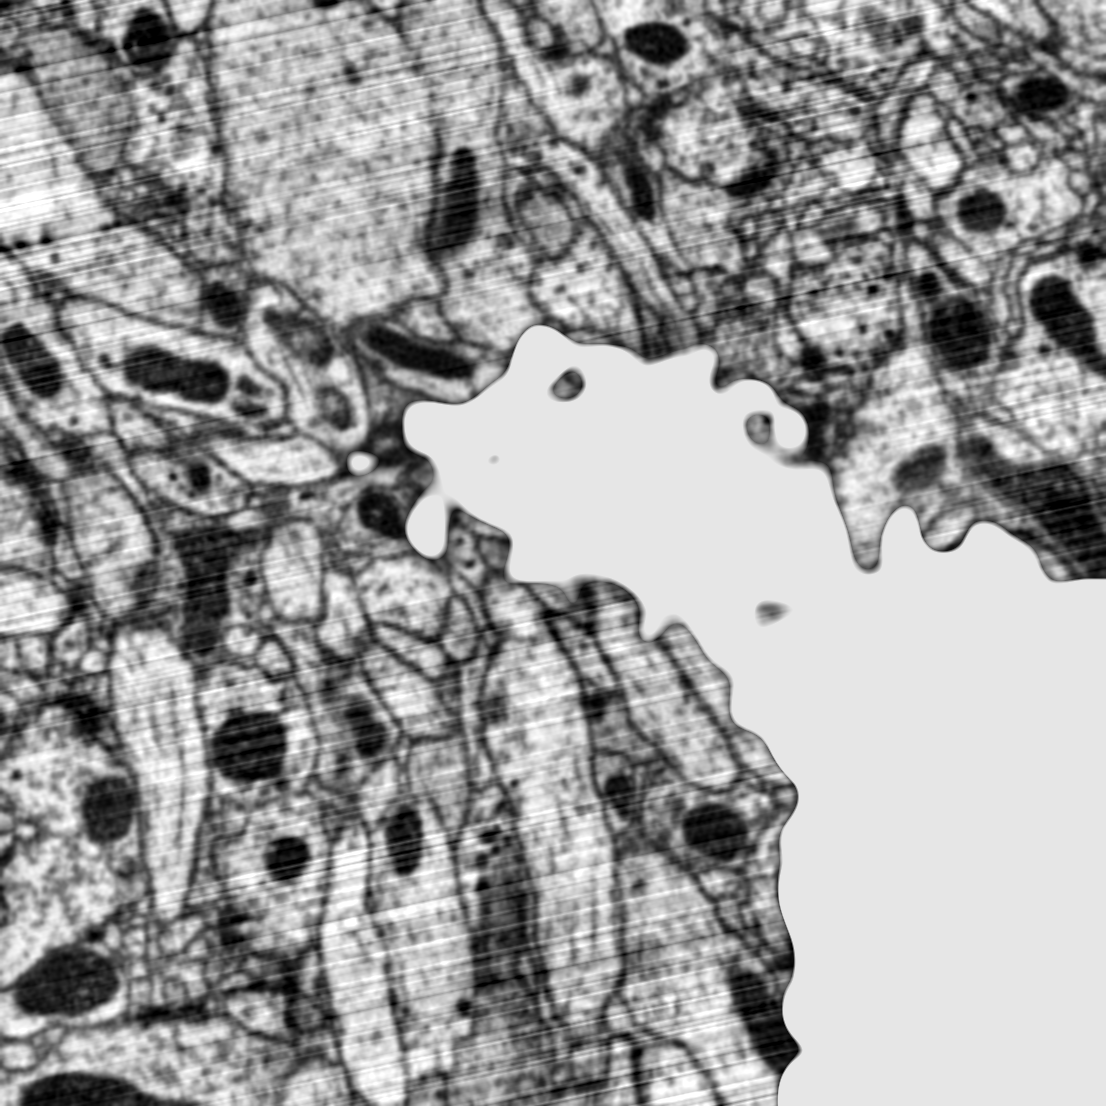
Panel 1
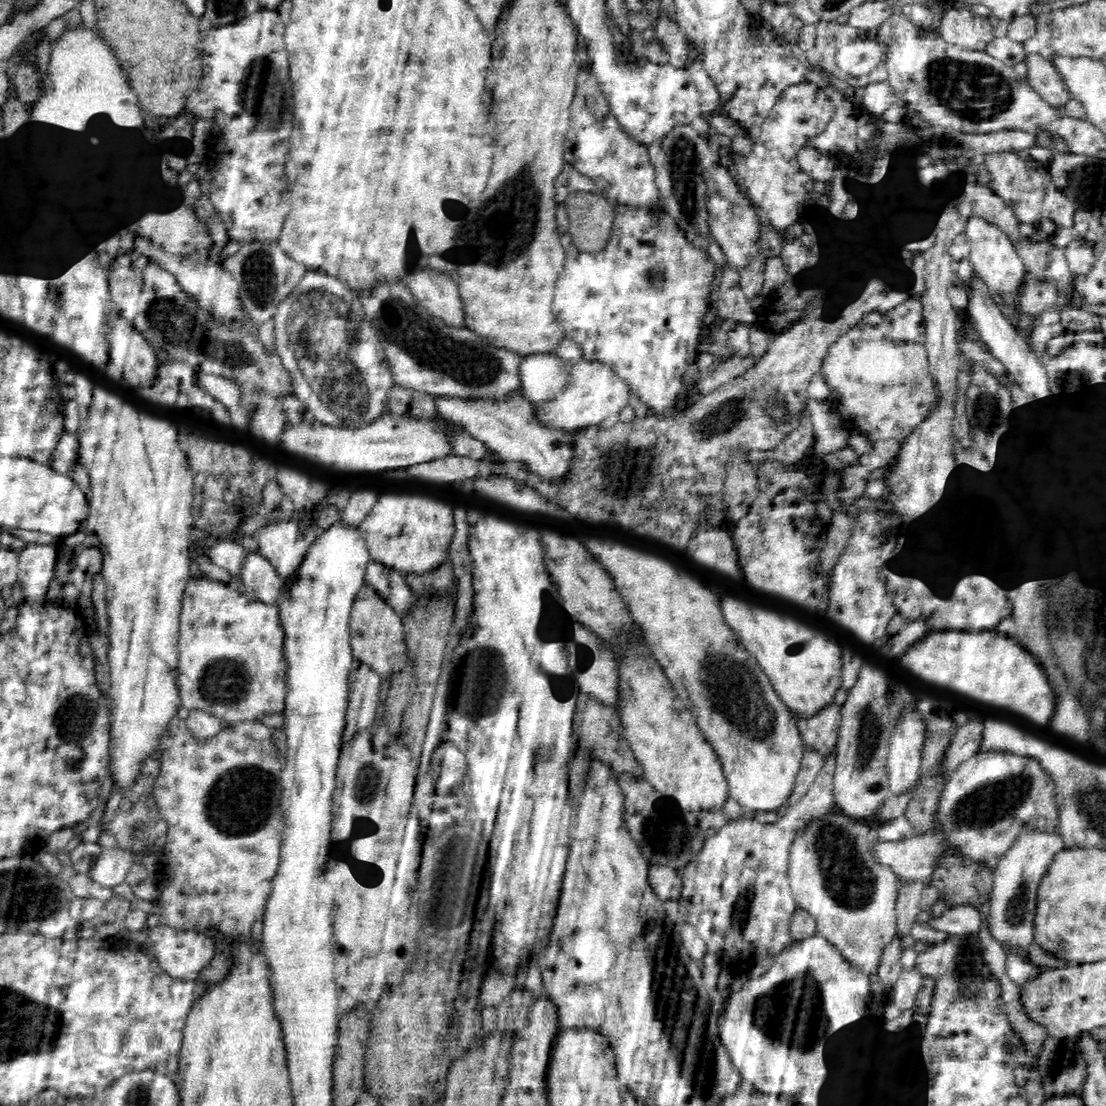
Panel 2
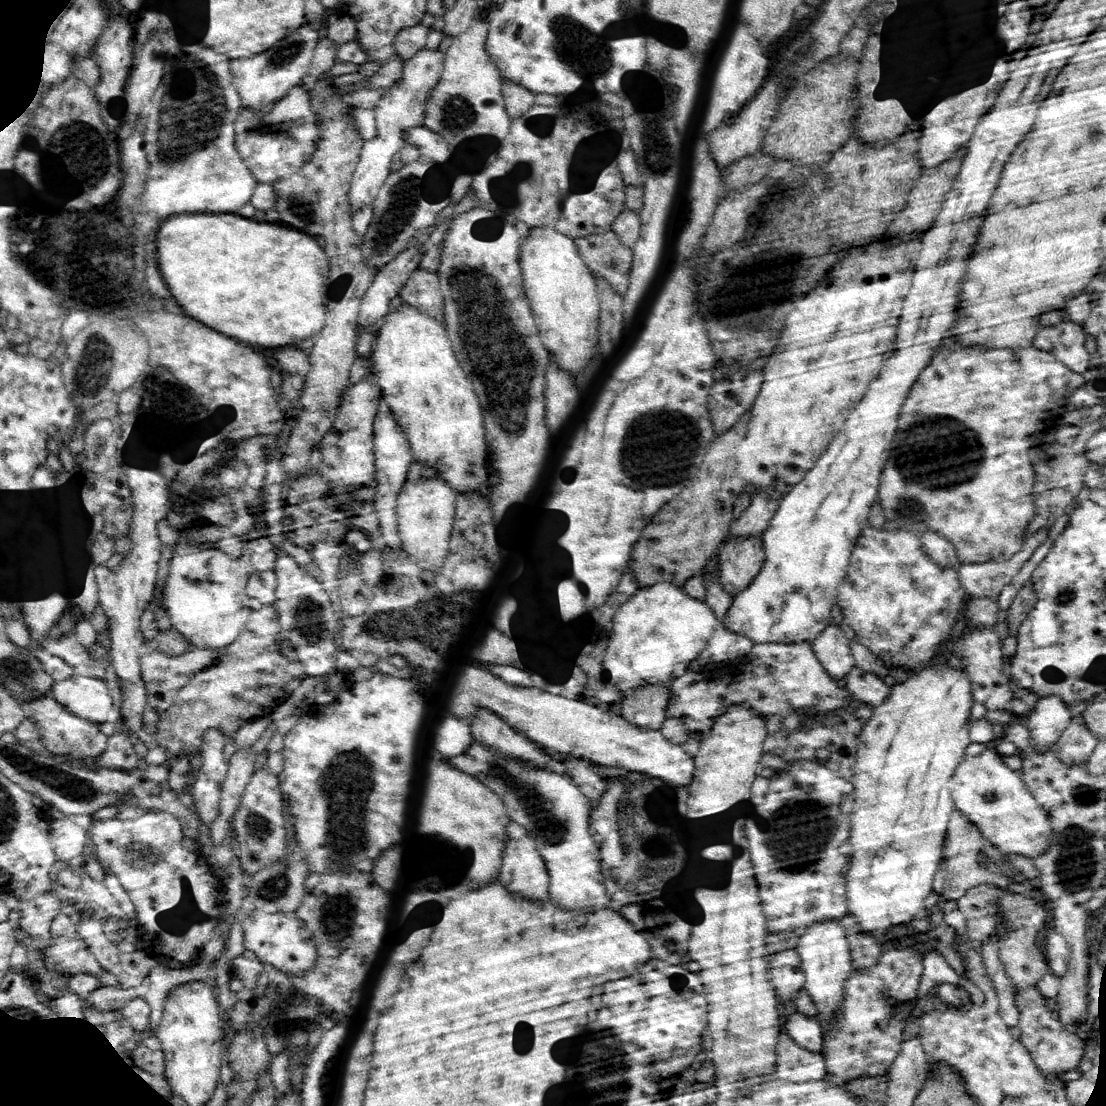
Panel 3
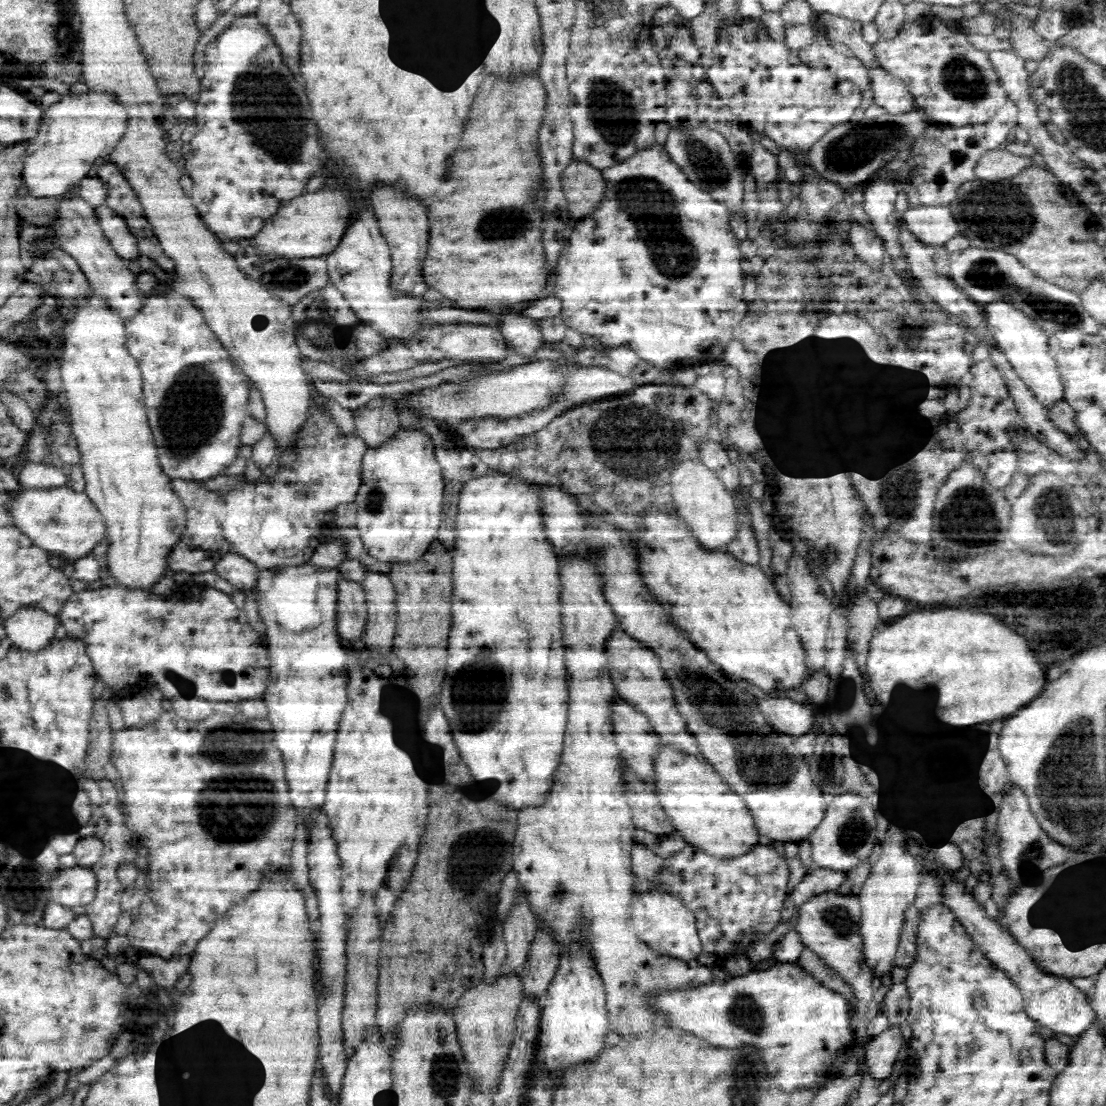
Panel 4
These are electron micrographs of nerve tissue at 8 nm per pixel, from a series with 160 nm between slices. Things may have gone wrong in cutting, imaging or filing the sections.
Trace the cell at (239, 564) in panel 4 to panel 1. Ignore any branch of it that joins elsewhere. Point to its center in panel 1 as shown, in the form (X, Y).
(272, 658)

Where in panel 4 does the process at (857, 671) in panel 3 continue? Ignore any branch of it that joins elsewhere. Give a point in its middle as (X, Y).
(197, 561)

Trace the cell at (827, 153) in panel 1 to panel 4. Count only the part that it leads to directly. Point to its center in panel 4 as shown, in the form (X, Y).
(934, 226)

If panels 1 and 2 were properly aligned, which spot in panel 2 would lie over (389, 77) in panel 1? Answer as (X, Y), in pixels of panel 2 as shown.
(466, 63)

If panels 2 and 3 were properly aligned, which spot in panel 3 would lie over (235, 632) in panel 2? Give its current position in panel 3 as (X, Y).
(877, 600)

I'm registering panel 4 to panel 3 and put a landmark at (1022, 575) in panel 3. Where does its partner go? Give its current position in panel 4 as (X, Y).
(113, 733)

